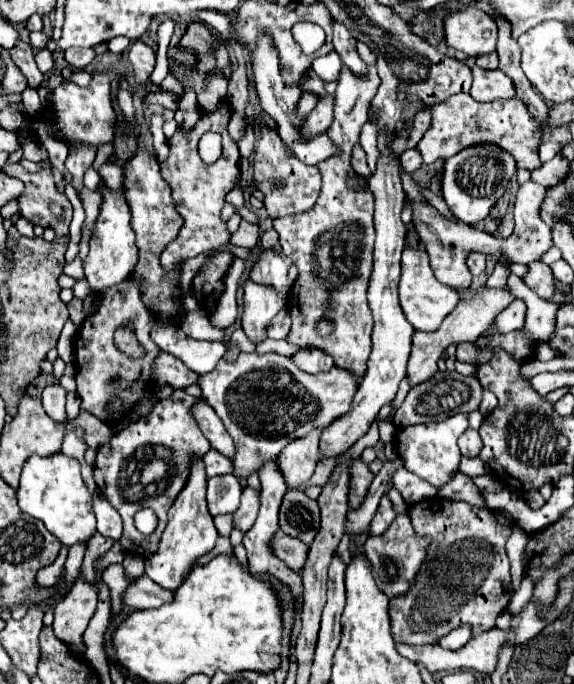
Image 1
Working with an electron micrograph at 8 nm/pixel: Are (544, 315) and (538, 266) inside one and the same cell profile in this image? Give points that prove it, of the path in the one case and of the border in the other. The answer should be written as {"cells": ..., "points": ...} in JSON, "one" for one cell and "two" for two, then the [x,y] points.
{"cells":"two","points":[[522,279],[522,281],[524,281],[524,283],[534,293],[536,293],[536,295],[542,297],[543,300],[551,300]]}

